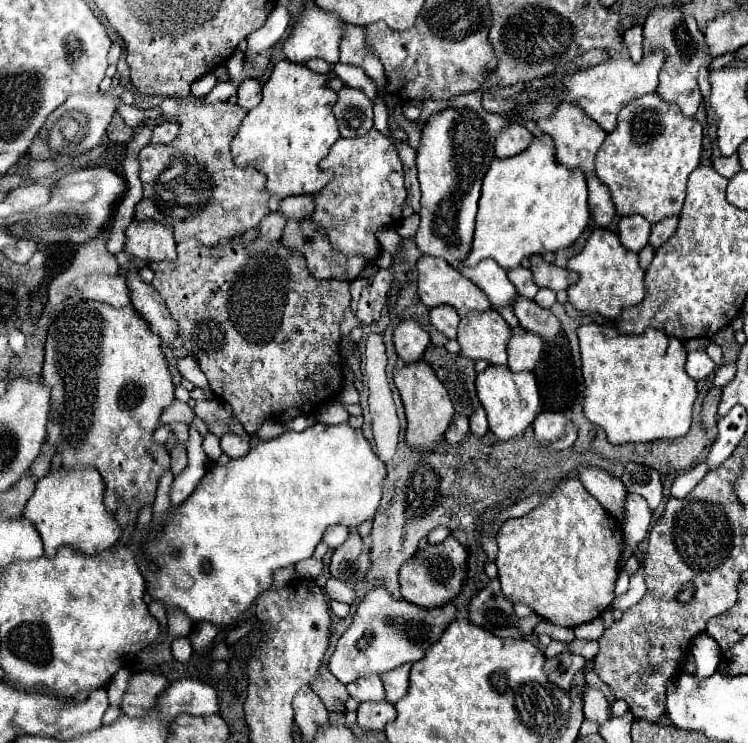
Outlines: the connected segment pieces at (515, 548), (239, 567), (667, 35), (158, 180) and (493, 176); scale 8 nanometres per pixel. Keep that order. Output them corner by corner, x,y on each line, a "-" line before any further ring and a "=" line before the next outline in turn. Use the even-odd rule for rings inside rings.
576,473
566,475
554,489
552,493
538,505
534,507
530,513
518,517
518,519
506,519
500,525
498,531
498,555
496,555
496,565
498,565
498,581
502,583
502,593
512,601
512,603
524,603
528,607
532,607
542,619
554,623
554,625
562,625
562,627
576,627
582,623
588,623
596,617
602,615
604,609
610,607
612,599
614,599
614,583
618,579
618,571
620,571
620,555
622,555
622,543
624,543
624,533
622,533
622,525
618,519
614,519
582,485
582,481
578,479
=
316,423
312,427
308,427
306,431
284,431
282,435
270,439
270,441
262,441
258,445
254,445
246,457
240,457
240,459
230,459
226,465
214,465
204,477
202,481
198,483
198,487
194,489
194,493
180,505
172,511
172,515
168,517
168,525
160,531
160,533
154,533
152,537
149,537
146,541
146,552
148,557
154,561
154,575
148,575
146,581
148,581
148,593
154,597
154,599
160,599
166,603
166,607
180,607
182,611
186,611
190,615
190,619
194,623
198,621
212,621
220,627
224,625
234,625
240,621
240,617
244,615
244,611
254,603
254,599
268,591
270,585
272,585
272,573
280,567
288,567
288,565
296,565
298,561
302,559
308,559
312,557
314,553
314,547
320,543
324,531
330,527
330,525
346,525
350,529
358,527
362,521
366,519
372,519
376,509
378,509
378,503
380,503
380,483
386,475
386,467
384,463
374,455
370,443
364,439
362,435
362,429
354,429
350,427
348,423
340,423
340,425
324,425
324,423
-
204,563
210,563
210,569
204,571
=
658,7
654,9
646,23
644,23
644,43
648,51
662,49
666,53
666,63
660,71
660,83
656,87
656,93
666,103
676,103
686,117
694,117
698,111
698,105
702,103
702,93
698,87
698,71
700,67
708,67
712,63
708,45
704,41
704,33
698,29
696,19
690,15
684,15
676,7
=
164,99
158,105
164,115
180,115
180,133
174,141
166,145
146,145
140,155
140,181
144,187
144,195
140,203
136,205
136,219
152,219
162,225
168,225
174,229
174,239
198,239
206,247
220,245
224,241
230,241
236,235
246,233
248,229
256,229
258,223
270,213
268,211
268,191
264,187
266,177
254,169
254,167
236,167
232,153
230,153
230,141
234,139
242,119
246,117
246,111
234,103
220,101
220,103
202,103
202,99
190,101
190,105
182,105
178,99
=
548,135
536,137
526,151
514,157
494,159
482,183
474,241
464,259
466,267
490,257
508,271
534,253
570,247
590,221
586,199
586,177
580,171
568,171
556,159

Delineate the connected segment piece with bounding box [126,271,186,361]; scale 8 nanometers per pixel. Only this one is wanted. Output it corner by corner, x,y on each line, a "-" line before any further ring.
126,273
126,283
130,283
130,293
134,295
132,307
142,315
142,319
150,325
150,329
160,337
162,347
172,349
176,361
186,357
184,341
178,335
178,323
170,317
166,303
152,289
152,285
144,283
136,273

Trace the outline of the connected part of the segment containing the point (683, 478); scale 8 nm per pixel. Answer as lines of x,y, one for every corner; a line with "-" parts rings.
700,461
700,463
694,465
690,471
680,473
680,475
674,479
674,483
672,483
672,497
678,497
678,499
686,497
686,495
696,487
696,483
706,475
706,471
708,471
708,463
706,463
706,461

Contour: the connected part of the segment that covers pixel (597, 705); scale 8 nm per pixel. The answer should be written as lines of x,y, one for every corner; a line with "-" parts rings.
588,687
584,693
584,717
596,721
598,725
606,723
610,717
610,707
606,697
594,687

